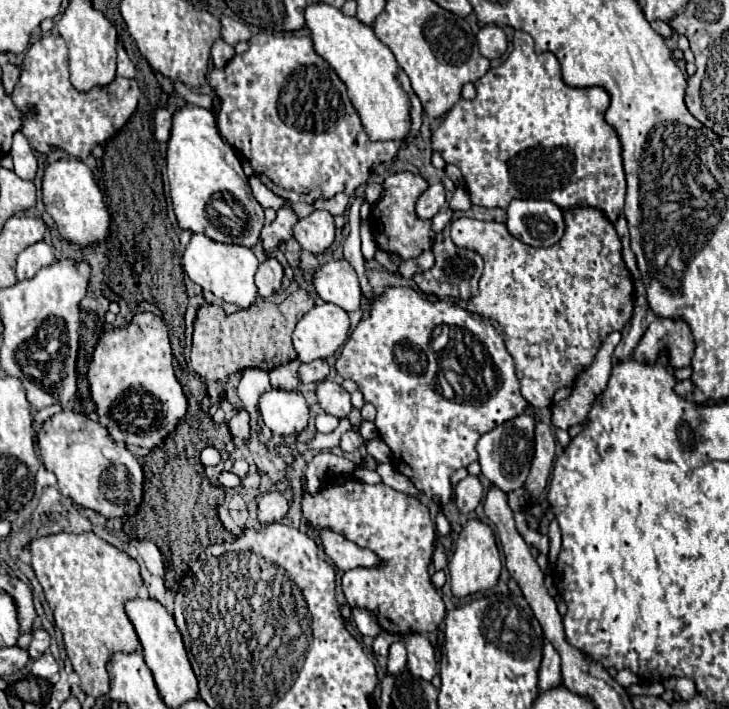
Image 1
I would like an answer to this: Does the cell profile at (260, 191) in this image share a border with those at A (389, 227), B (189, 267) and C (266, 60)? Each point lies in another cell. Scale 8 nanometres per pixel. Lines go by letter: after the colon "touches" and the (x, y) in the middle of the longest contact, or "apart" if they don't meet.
A: apart
B: apart
C: touches (272, 191)

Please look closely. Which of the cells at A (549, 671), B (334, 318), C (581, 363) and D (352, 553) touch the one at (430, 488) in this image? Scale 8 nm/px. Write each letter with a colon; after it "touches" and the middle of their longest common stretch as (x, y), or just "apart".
A: apart
B: touches (345, 341)
C: touches (506, 349)
D: apart

